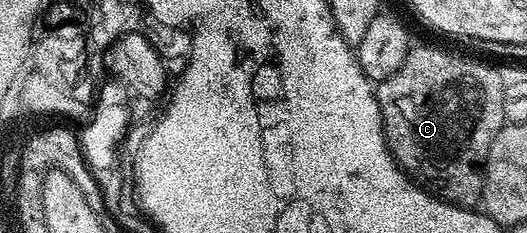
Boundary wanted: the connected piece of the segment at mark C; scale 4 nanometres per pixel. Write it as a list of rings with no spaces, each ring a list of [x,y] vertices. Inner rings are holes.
[[[418,45],[407,50],[405,63],[389,79],[378,82],[375,89],[387,145],[397,164],[416,185],[451,205],[478,206],[483,195],[483,165],[497,131],[505,124],[505,95],[501,92],[499,69],[431,45]]]

